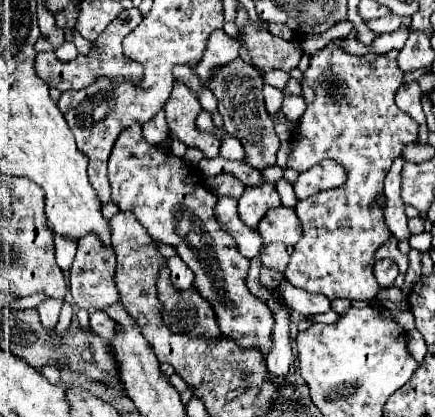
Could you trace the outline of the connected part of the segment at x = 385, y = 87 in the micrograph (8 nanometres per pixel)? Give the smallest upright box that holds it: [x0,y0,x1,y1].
[283,39,419,301]

